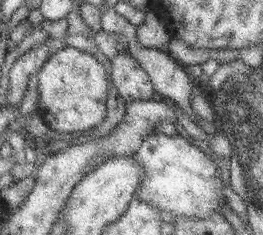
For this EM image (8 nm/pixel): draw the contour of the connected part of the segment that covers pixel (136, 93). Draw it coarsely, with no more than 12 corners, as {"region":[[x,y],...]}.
{"region":[[129,53],[112,60],[112,83],[128,101],[156,92]]}

